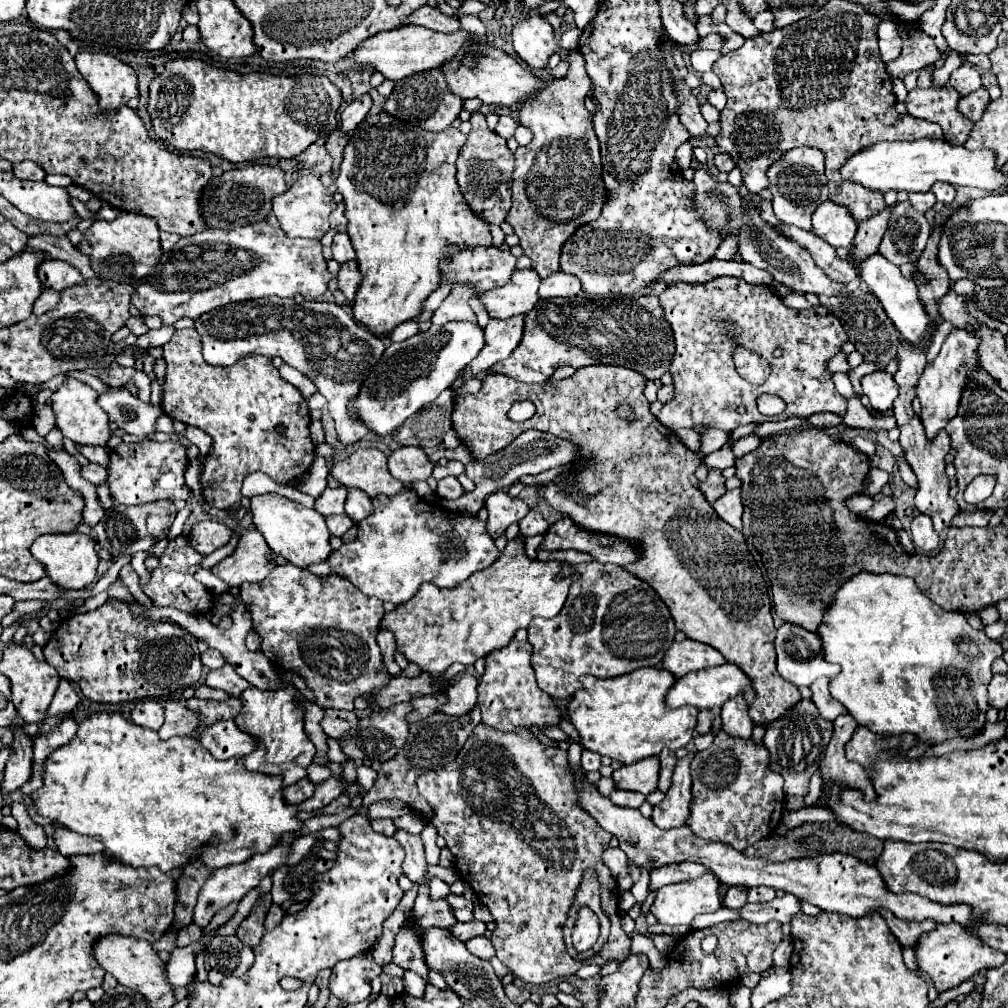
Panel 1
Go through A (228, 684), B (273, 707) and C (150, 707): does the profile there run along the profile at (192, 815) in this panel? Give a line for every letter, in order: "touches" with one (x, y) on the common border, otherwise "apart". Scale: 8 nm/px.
A: apart
B: touches (261, 772)
C: touches (140, 725)

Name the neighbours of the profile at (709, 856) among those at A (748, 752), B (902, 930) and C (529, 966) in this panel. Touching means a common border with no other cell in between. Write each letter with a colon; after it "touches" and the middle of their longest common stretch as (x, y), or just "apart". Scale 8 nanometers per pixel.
A: touches (711, 841)
B: touches (908, 919)
C: touches (587, 812)

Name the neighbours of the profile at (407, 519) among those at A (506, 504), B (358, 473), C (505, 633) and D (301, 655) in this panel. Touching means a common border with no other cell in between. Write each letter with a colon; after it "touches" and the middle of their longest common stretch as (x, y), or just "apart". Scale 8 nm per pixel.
A: touches (488, 531)
B: touches (387, 495)
C: touches (447, 587)
D: touches (357, 587)

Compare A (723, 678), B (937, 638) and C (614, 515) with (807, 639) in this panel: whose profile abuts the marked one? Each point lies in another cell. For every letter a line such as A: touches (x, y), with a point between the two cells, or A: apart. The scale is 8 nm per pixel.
A: apart
B: touches (826, 659)
C: touches (776, 663)

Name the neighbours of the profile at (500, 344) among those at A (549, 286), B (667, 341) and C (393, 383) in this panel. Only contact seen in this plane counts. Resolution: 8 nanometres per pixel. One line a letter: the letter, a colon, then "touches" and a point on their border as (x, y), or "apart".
A: apart
B: touches (515, 348)
C: touches (479, 350)

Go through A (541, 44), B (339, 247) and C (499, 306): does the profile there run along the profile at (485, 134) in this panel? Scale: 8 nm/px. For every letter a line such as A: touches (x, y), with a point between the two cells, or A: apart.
A: apart
B: apart
C: apart

